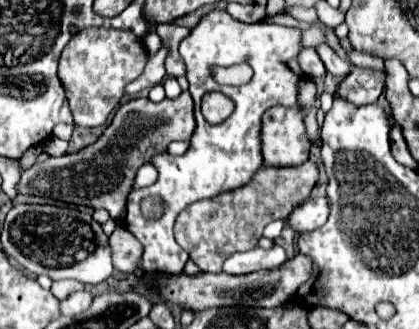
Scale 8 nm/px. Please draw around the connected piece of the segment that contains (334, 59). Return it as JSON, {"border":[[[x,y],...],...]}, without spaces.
{"border":[[[322,43],[322,45],[318,45],[316,47],[316,53],[320,55],[320,59],[322,59],[322,63],[326,65],[326,69],[334,75],[334,77],[344,77],[346,73],[350,73],[350,63],[346,63],[344,59],[340,59],[336,53],[334,53],[334,49],[330,49],[326,43]]]}

